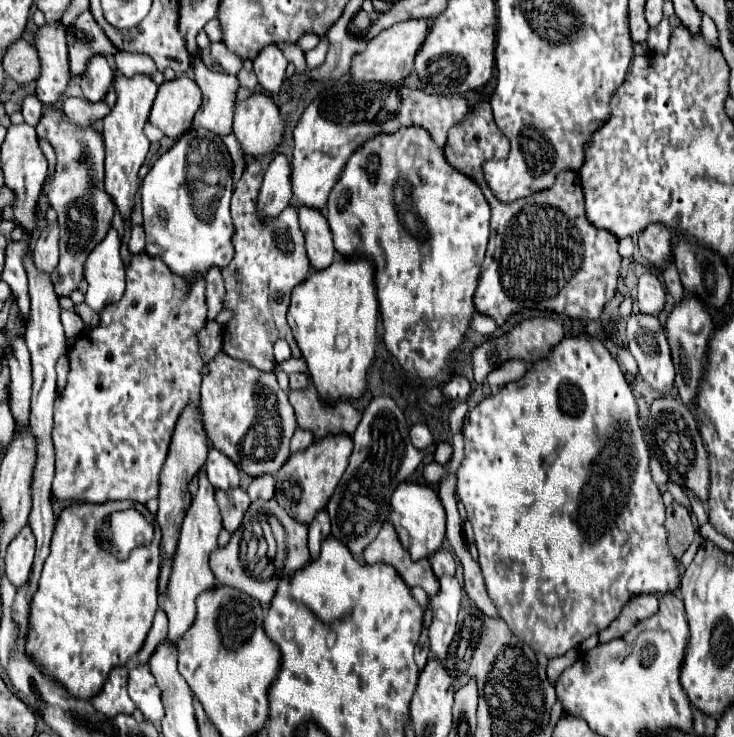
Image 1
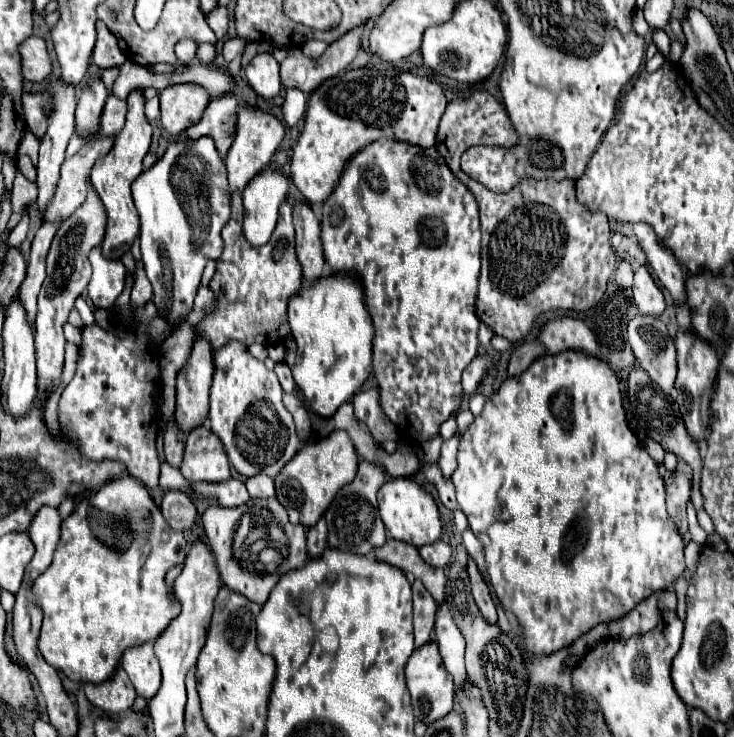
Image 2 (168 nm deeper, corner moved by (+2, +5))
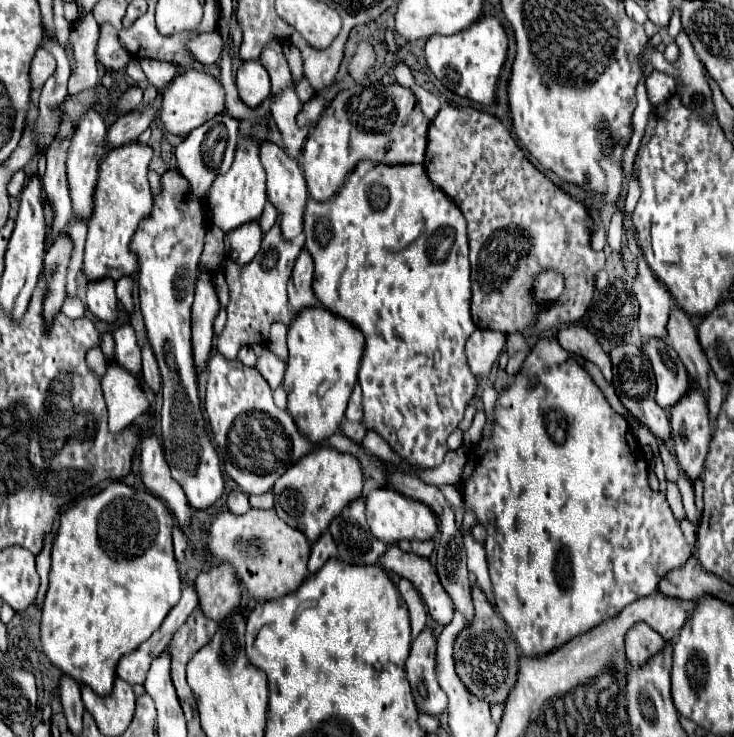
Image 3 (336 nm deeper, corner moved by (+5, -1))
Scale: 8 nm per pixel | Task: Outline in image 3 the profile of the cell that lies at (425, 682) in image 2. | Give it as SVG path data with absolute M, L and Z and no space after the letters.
M423 629L421 635L417 635L417 639L413 639L411 653L409 653L409 659L405 663L407 677L409 677L409 683L411 683L411 691L413 691L417 709L423 711L423 713L429 713L429 715L441 715L447 709L447 695L439 687L439 683L435 679L435 663L437 663L435 661L435 645L437 643L435 643L435 637L433 637L431 629Z

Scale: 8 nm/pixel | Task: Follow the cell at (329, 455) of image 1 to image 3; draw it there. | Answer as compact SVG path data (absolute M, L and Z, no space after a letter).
M315 447L311 449L295 467L289 467L273 487L275 511L287 525L303 531L303 535L315 543L319 535L329 527L331 519L339 511L363 495L363 469L361 463L333 447Z

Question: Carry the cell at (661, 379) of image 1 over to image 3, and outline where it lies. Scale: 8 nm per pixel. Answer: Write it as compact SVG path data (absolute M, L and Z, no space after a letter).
M651 339L645 343L645 355L655 371L657 393L655 401L663 409L671 409L691 389L691 379L679 355L673 355L671 345L665 339Z

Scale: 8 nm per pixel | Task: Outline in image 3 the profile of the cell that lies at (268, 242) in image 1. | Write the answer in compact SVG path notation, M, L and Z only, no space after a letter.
M275 223L265 235L261 249L253 257L253 261L245 267L235 265L227 259L227 283L231 291L231 301L227 307L227 323L223 333L217 337L217 351L227 359L235 359L237 351L245 345L265 345L269 337L269 327L275 321L291 323L291 309L287 303L287 281L293 271L293 263L301 253L303 243L299 241L283 241L279 223Z

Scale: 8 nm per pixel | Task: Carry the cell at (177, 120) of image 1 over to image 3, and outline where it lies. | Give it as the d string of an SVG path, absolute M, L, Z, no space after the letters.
M187 69L179 73L163 93L163 103L161 103L161 121L165 129L173 135L189 135L193 129L199 125L207 123L211 117L219 115L225 111L225 95L223 87L217 83L215 77L205 75L195 69Z

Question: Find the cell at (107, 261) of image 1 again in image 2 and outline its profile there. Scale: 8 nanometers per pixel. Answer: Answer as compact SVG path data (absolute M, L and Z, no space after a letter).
M100 245L90 251L90 265L92 279L88 285L88 297L96 307L110 309L124 289L126 267L122 261L110 261L108 257L102 257Z

